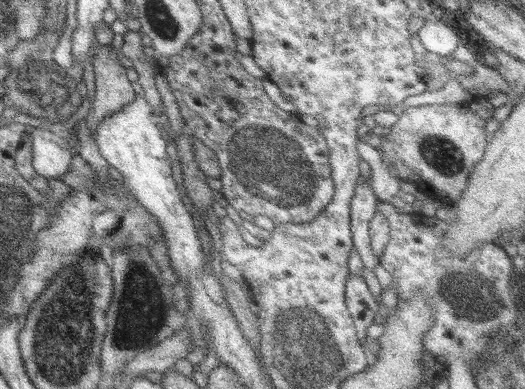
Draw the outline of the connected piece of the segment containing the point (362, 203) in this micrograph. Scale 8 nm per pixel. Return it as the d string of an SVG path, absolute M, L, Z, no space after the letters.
M360 176L356 180L357 186L353 191L353 196L349 202L349 224L351 232L352 246L358 254L363 270L372 271L378 264L378 258L373 256L369 249L369 232L368 225L373 216L373 210L377 205L377 198L373 195L373 191Z

